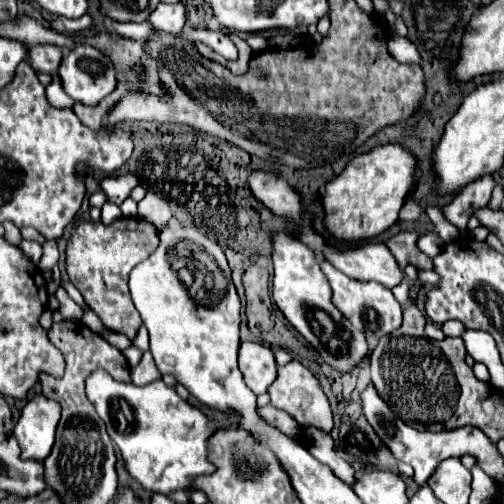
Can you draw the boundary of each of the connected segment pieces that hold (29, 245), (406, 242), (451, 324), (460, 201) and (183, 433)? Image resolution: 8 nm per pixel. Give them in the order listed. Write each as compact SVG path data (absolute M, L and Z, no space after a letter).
M22 240L22 242L20 242L20 250L22 250L34 264L38 264L38 260L40 260L40 256L42 256L42 246L40 246L38 242Z
M398 232L390 240L386 240L384 244L388 244L388 248L398 258L398 262L400 262L402 268L406 264L414 264L416 268L422 268L422 270L428 268L428 270L432 270L432 258L418 250L416 240L418 240L416 232Z
M448 320L448 322L442 324L442 332L446 336L462 336L466 332L466 328L464 328L464 324L460 320Z
M484 176L476 182L470 182L468 186L464 186L464 190L460 190L454 200L444 206L444 214L446 218L458 228L458 230L466 230L468 218L474 214L474 210L480 210L488 204L490 194L494 188L494 180L492 176Z
M96 370L86 382L86 396L120 448L126 472L148 492L168 496L176 490L190 490L194 478L216 472L216 466L208 460L208 438L214 434L208 416L182 400L162 380L134 386L132 382L116 382L104 370Z

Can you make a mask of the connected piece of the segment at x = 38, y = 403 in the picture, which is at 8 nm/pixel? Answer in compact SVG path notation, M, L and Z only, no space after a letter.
M42 394L28 400L14 428L14 438L20 444L22 458L36 458L42 462L50 454L58 420L60 404Z

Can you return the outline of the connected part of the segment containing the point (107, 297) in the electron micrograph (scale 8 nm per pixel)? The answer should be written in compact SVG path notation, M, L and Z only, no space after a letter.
M120 218L110 226L96 224L96 222L80 222L76 228L72 228L68 246L66 246L66 270L68 270L70 282L82 292L86 304L100 316L100 320L108 326L108 330L122 332L128 338L136 336L142 320L130 298L128 274L138 262L146 260L156 250L156 246L158 246L158 230L140 218Z

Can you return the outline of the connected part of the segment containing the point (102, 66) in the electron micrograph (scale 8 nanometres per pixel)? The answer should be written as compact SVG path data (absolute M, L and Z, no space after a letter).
M78 44L64 56L58 74L64 92L88 106L96 106L118 84L112 62L100 50L86 44Z

